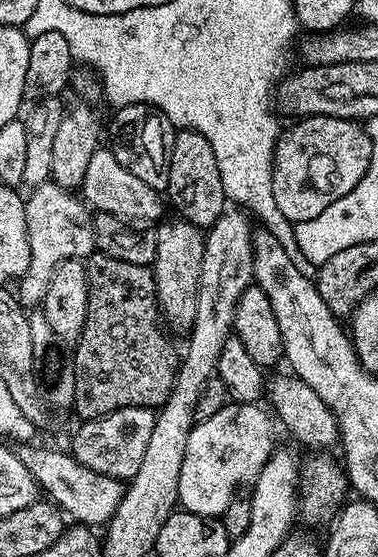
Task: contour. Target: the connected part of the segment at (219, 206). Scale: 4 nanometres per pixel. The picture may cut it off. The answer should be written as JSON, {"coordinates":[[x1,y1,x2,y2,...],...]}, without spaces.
{"coordinates":[[178,129,174,133,167,202,181,213,178,215,184,221,198,228,215,225,219,216,225,213,227,199,223,192,223,180,219,180,219,164,215,164,215,152,211,152,211,144,207,144,207,136,194,130]]}

